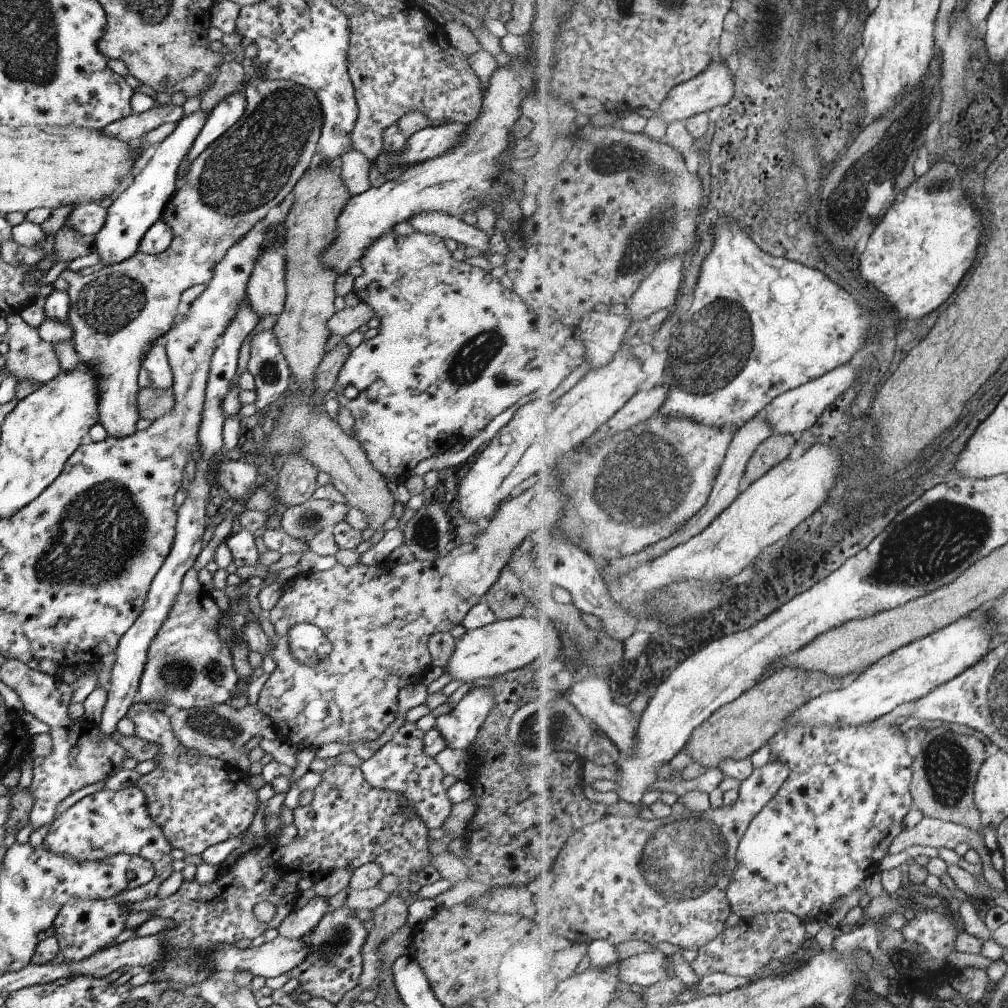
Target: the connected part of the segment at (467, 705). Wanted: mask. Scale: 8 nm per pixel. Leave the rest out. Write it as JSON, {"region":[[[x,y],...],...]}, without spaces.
{"region":[[[490,687],[471,688],[449,712],[436,717],[434,729],[438,730],[447,748],[462,751],[470,748],[492,707],[493,695]]]}

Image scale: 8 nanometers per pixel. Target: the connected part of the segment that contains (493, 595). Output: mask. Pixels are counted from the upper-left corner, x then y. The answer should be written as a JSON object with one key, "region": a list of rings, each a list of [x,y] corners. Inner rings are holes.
{"region":[[[503,568],[481,600],[492,610],[497,621],[522,615],[525,606],[519,579],[507,568]]]}

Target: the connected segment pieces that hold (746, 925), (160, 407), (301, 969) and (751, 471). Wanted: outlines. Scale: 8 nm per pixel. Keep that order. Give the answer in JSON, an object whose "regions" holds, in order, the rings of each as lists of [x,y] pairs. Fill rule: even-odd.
{"regions":[[[[767,911],[754,917],[752,920],[739,924],[737,927],[728,926],[714,941],[708,942],[699,949],[698,955],[691,962],[691,966],[699,977],[715,973],[725,973],[735,977],[749,977],[753,980],[766,973],[765,968],[771,960],[780,961],[783,958],[787,958],[787,956],[791,956],[791,954],[795,954],[801,948],[803,940],[807,939],[808,936],[809,934],[805,930],[805,922],[798,916],[795,916],[795,914],[789,911]]],[[[139,389],[136,393],[136,408],[138,418],[153,420],[163,416],[174,405],[171,389]]],[[[341,906],[331,913],[325,913],[311,934],[303,936],[308,944],[308,953],[303,962],[294,966],[284,977],[295,978],[298,986],[301,986],[301,992],[307,992],[311,997],[324,998],[336,1005],[343,994],[357,986],[362,971],[361,949],[367,935],[362,922],[354,918],[347,907]]],[[[773,433],[765,442],[762,442],[747,465],[741,490],[744,491],[756,480],[765,476],[774,466],[783,462],[791,454],[791,448],[795,446],[795,442],[797,442],[795,436],[777,433]]]]}

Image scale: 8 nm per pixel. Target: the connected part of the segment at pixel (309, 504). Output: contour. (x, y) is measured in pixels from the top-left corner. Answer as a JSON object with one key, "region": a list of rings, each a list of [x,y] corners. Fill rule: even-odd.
{"region":[[[309,497],[305,502],[280,511],[280,528],[287,536],[303,539],[309,544],[318,531],[329,530],[334,524],[343,521],[347,510],[346,504]]]}

